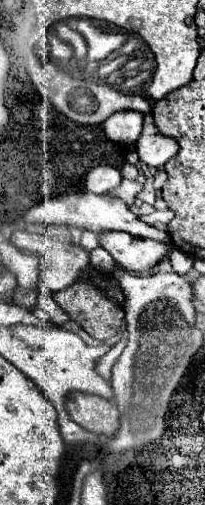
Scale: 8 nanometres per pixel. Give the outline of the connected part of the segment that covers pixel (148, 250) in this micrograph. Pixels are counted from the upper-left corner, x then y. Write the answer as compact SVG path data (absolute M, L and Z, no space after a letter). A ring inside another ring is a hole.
M122 231L98 233L98 241L100 247L104 247L112 255L116 265L128 271L148 271L172 249L172 245L168 245L166 249L156 241L142 241Z

